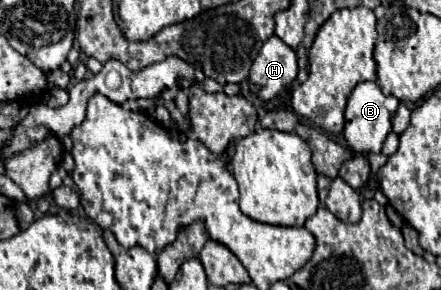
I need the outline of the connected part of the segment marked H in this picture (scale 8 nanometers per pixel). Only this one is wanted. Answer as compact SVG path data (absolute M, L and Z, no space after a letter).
M272 35L252 61L248 79L262 101L274 101L282 97L296 81L296 73L296 53Z

